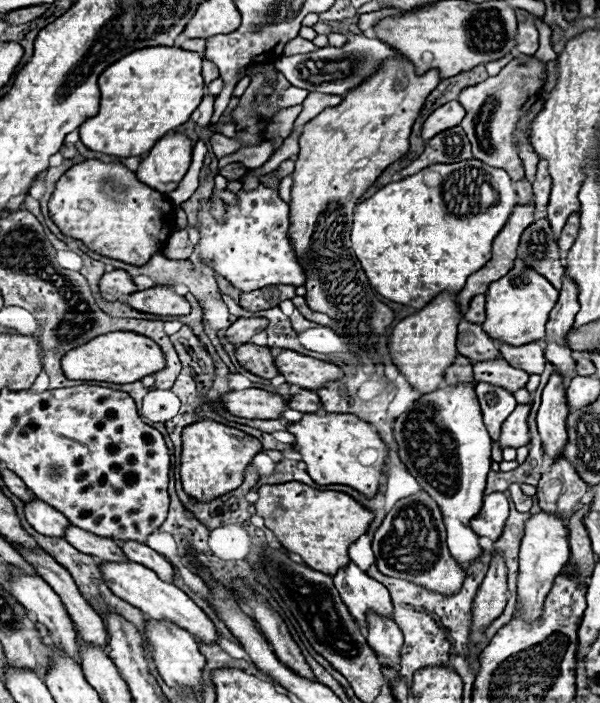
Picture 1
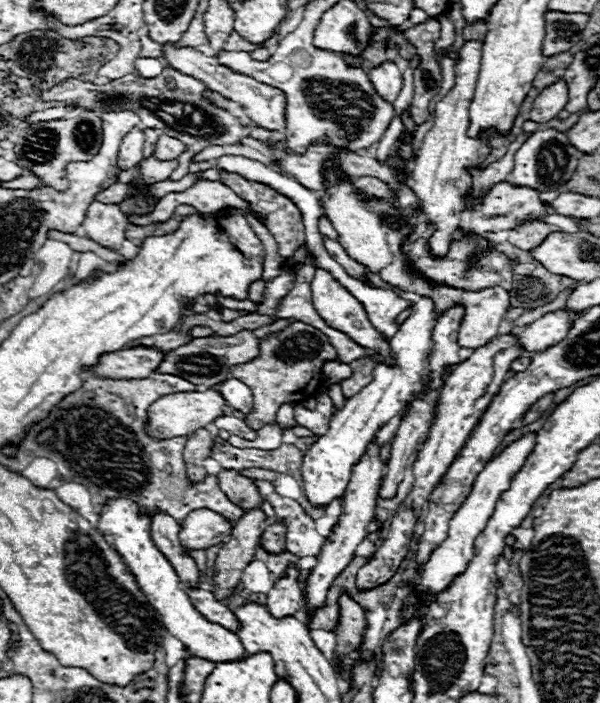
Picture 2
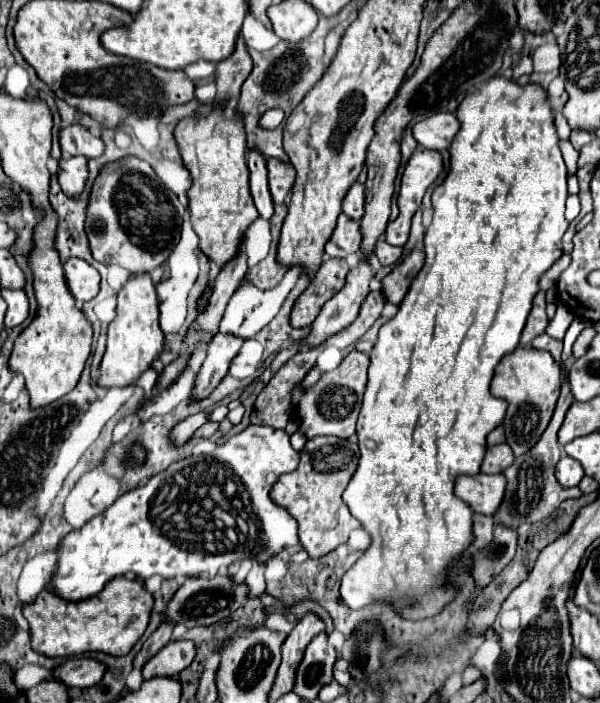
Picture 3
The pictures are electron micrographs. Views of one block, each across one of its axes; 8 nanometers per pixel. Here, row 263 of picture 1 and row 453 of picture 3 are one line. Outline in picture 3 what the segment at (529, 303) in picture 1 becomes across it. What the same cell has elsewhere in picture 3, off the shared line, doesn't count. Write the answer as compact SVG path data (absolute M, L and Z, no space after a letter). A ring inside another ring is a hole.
M516 348L496 368L496 374L492 378L492 394L498 398L504 398L508 402L506 418L504 418L504 432L506 442L510 444L512 452L516 456L530 450L544 428L548 426L556 400L560 396L560 364L554 362L554 358L546 350L534 350L530 348Z

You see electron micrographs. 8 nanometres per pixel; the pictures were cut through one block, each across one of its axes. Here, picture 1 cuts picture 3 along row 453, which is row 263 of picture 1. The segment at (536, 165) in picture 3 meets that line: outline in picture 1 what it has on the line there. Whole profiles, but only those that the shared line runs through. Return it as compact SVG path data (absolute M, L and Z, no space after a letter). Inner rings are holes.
M476 158L456 164L434 164L418 174L386 184L356 206L350 234L352 248L378 294L420 310L442 292L456 294L462 290L466 278L490 260L492 242L510 218L516 202L516 190L504 170L492 168Z

